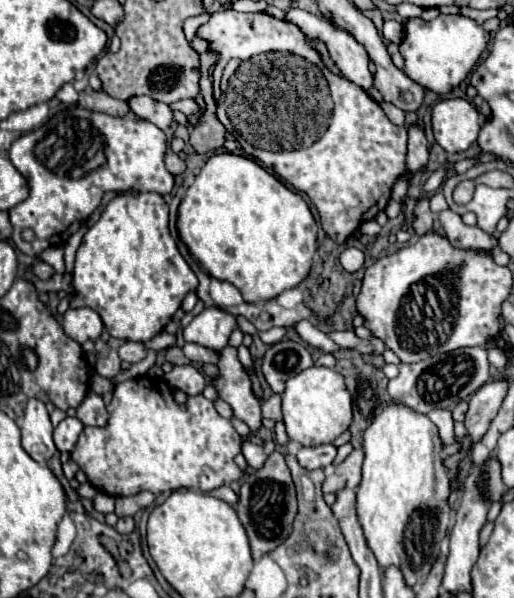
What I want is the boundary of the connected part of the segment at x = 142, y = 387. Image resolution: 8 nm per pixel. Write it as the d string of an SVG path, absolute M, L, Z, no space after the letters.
M138 376L114 388L114 398L108 404L108 412L110 420L106 428L86 426L82 430L72 458L88 474L90 484L110 496L134 496L142 490L160 494L168 490L174 492L178 488L210 492L222 484L236 482L244 476L244 472L234 462L234 456L240 452L242 446L238 432L234 430L232 422L222 418L216 412L214 404L202 394L190 396L186 404L180 404L174 400L172 388L166 384L164 378Z

